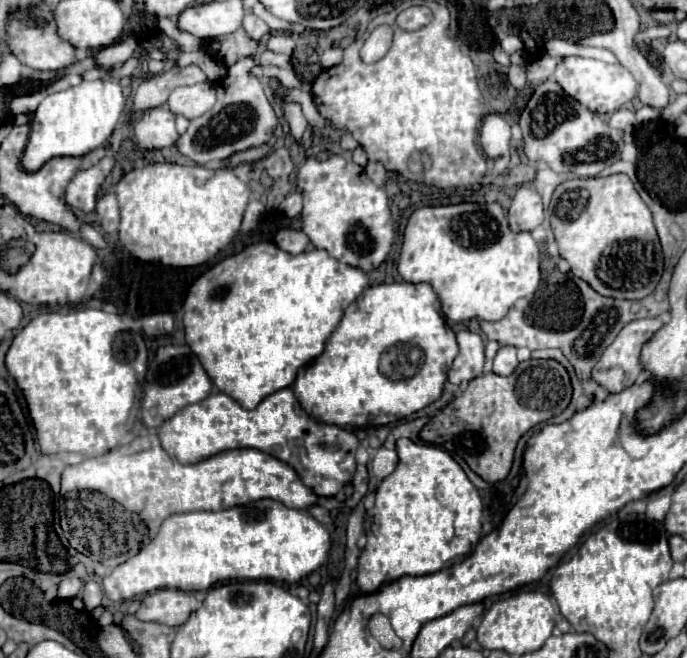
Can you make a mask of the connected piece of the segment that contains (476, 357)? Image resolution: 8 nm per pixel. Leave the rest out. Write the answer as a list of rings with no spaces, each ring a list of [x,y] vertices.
[[[458,332],[458,356],[454,358],[454,364],[448,372],[448,382],[462,384],[482,374],[484,368],[484,342],[474,332]]]

